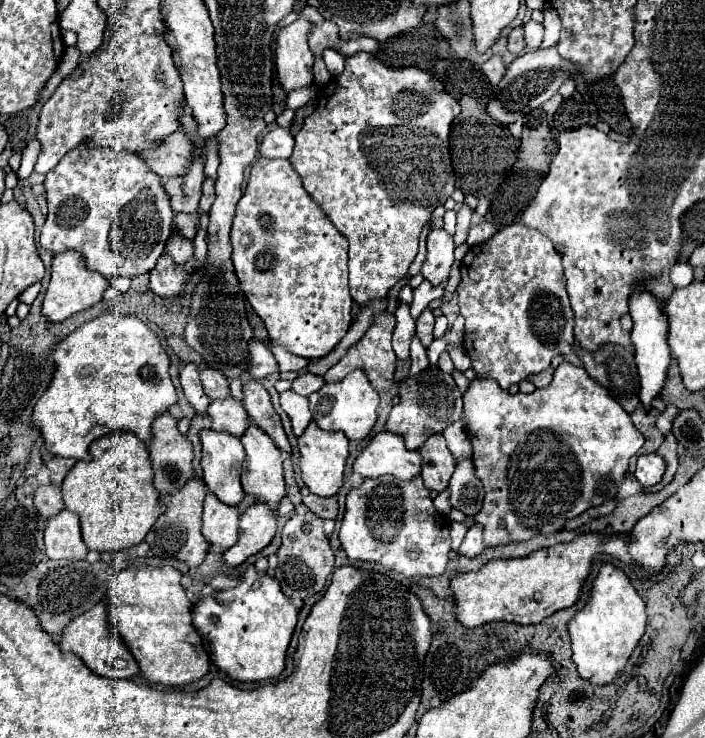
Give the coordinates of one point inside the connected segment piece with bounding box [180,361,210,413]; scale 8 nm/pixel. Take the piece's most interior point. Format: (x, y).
(191, 384)

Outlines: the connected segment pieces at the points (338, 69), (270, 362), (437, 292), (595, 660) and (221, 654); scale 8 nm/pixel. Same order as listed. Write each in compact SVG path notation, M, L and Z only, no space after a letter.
M326 49L324 51L324 63L326 63L326 69L330 71L332 77L336 77L336 75L340 75L344 71L344 57L338 51Z
M252 341L250 355L252 355L252 363L248 367L248 373L250 373L252 379L256 379L256 381L258 379L264 379L264 377L268 377L270 373L274 373L278 369L278 363L276 363L274 355L262 343Z
M422 281L422 285L414 289L414 299L412 299L412 303L410 303L410 313L412 313L412 317L416 319L416 317L426 309L426 305L428 305L430 301L440 299L442 293L444 293L444 287L446 287L446 283L440 285L440 287L434 287L432 283Z
M602 563L602 569L598 569L598 575L594 577L588 603L568 623L572 661L576 663L580 677L592 685L610 683L616 673L624 669L628 657L644 635L644 627L644 601L632 587L628 575L610 563Z
M248 565L240 583L234 589L220 589L212 597L200 595L194 603L194 625L204 637L204 643L210 649L210 659L234 681L264 681L278 677L286 665L286 651L296 627L298 609L290 599L280 591L280 585L274 577L256 571L254 565Z

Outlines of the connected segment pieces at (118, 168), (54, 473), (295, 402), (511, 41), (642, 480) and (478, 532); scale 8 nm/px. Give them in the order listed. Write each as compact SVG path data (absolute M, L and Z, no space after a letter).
M74 147L60 159L60 163L46 173L46 201L48 215L40 233L40 245L46 251L62 253L68 249L80 251L86 259L86 265L108 279L114 277L136 277L154 269L158 257L164 253L166 239L172 231L174 211L170 209L168 193L162 187L162 181L148 165L128 151L116 151L110 147Z
M52 457L48 461L48 469L50 469L50 481L56 485L62 485L66 473L70 471L70 467L76 463L76 459L64 459L64 457Z
M284 391L280 393L280 405L286 411L286 415L292 421L292 429L294 435L302 435L304 429L308 427L308 423L312 421L312 413L308 407L308 399L302 395L296 395L294 391Z
M516 27L510 31L508 35L508 51L514 55L520 55L524 51L526 43L524 43L524 35L522 35L522 27Z
M650 453L638 457L638 467L634 471L634 477L642 487L654 487L662 481L664 471L666 471L664 461L656 453Z
M478 523L472 525L472 527L468 529L468 535L464 537L458 553L464 555L464 557L468 557L468 559L474 559L474 557L478 557L480 553L484 553L484 551L488 549L488 545L484 543L482 531L484 531L484 529L482 529Z

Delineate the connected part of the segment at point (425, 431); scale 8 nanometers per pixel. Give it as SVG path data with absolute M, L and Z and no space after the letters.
M438 365L426 367L418 375L410 375L406 379L398 381L398 397L400 403L396 403L390 411L390 417L386 421L386 431L394 435L404 437L404 445L408 449L420 449L422 443L434 435L440 433L450 423L458 421L462 415L462 393L458 385L454 383L452 375L440 371Z

